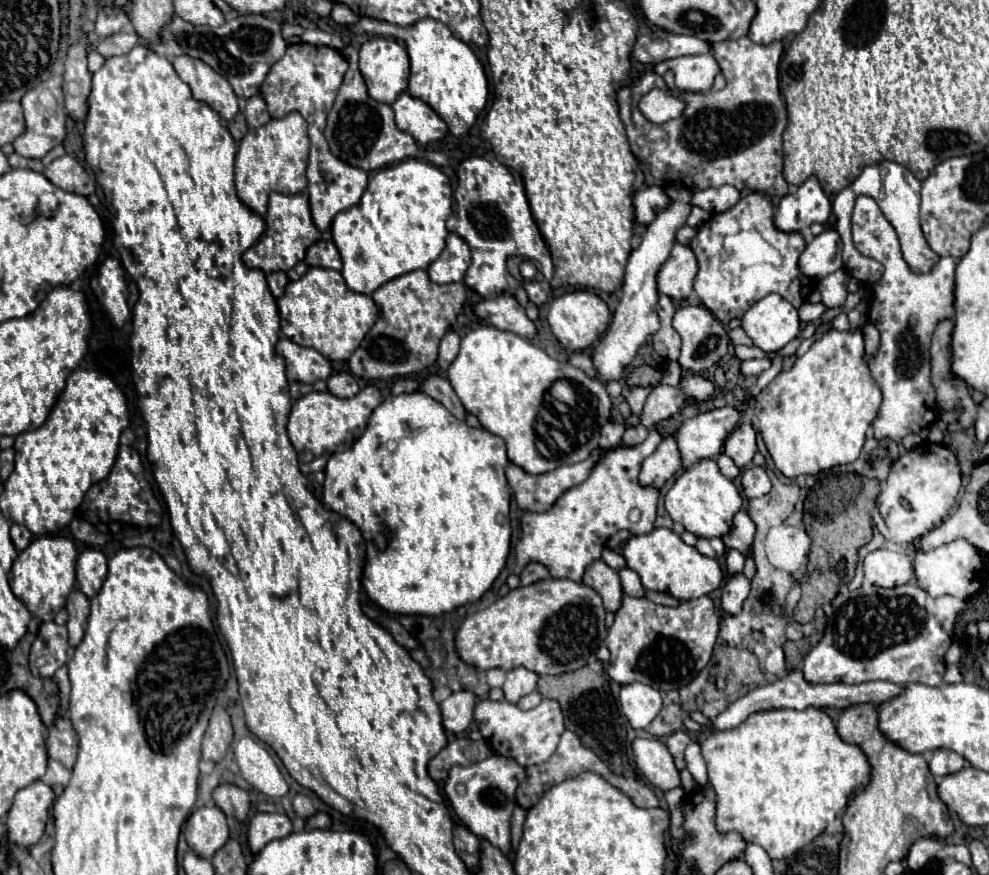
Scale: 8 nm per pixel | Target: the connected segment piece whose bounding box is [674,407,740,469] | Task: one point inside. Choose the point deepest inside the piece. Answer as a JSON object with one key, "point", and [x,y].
{"point":[700,437]}

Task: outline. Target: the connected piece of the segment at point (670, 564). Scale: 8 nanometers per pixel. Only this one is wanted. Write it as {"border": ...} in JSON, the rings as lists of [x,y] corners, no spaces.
{"border":[[[654,529],[646,535],[632,535],[626,541],[622,555],[628,567],[640,575],[646,589],[672,595],[680,601],[692,601],[708,595],[722,583],[722,569],[718,561],[700,555],[696,547],[686,545],[672,529]]]}

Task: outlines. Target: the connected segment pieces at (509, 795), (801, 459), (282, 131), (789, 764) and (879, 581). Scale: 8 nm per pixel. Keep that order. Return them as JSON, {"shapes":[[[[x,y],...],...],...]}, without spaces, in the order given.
{"shapes":[[[[492,755],[474,765],[454,765],[450,769],[448,779],[444,783],[444,793],[458,815],[458,819],[478,837],[488,839],[492,845],[502,849],[502,853],[510,851],[510,815],[516,807],[516,787],[526,779],[524,767],[520,767],[514,759]]],[[[828,331],[820,341],[816,341],[802,357],[796,359],[790,371],[782,371],[776,379],[756,397],[756,417],[759,433],[764,445],[776,465],[776,469],[794,479],[798,475],[816,475],[834,465],[854,463],[862,451],[866,429],[874,421],[878,407],[882,403],[882,395],[870,377],[870,371],[864,363],[864,337],[862,331]]],[[[296,111],[288,113],[282,119],[272,119],[270,123],[258,129],[250,129],[240,141],[234,165],[234,181],[240,201],[246,203],[256,213],[264,215],[270,191],[278,191],[284,195],[302,193],[308,185],[306,181],[308,151],[310,151],[308,125],[304,117]]],[[[816,707],[804,711],[758,711],[734,729],[704,729],[696,741],[708,767],[708,781],[716,793],[716,829],[720,833],[740,833],[746,843],[760,845],[770,859],[786,859],[798,853],[802,845],[818,837],[826,825],[846,809],[850,795],[860,791],[870,779],[870,765],[862,749],[844,743],[832,719]]],[[[878,549],[866,555],[864,575],[866,581],[878,587],[898,587],[906,585],[912,577],[912,561],[904,553],[892,553],[888,549]]]]}

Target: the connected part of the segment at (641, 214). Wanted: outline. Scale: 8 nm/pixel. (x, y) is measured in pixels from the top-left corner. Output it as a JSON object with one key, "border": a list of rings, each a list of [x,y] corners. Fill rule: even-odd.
{"border":[[[652,185],[652,187],[642,187],[638,193],[634,193],[634,213],[636,213],[636,221],[642,225],[650,225],[650,221],[654,221],[654,217],[666,209],[666,205],[670,205],[670,197],[666,195],[664,187]]]}

